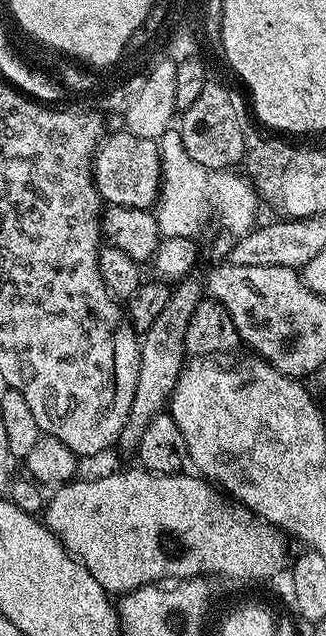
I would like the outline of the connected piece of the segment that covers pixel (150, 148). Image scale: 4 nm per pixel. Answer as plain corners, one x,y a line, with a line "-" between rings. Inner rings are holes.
126,131
115,133
112,137
111,134
104,136
99,142
98,149
95,150
93,172
99,196
108,206
120,205
130,209
151,209
158,202
159,188
163,186
163,164
159,154
159,142
158,140
150,141
141,135
133,135

